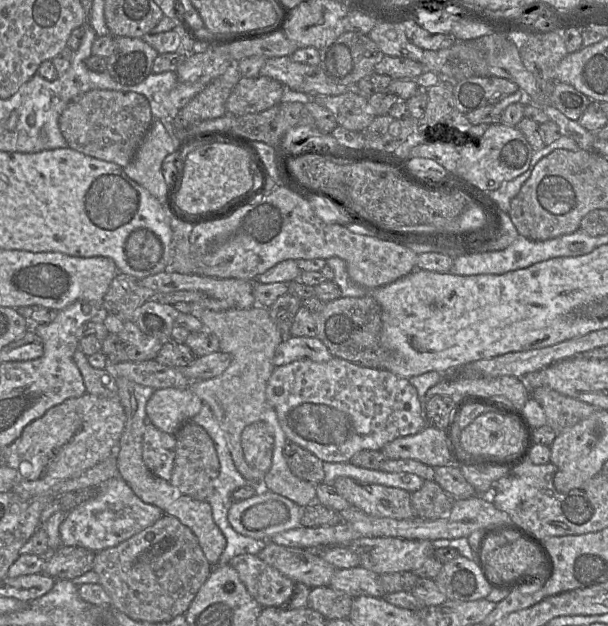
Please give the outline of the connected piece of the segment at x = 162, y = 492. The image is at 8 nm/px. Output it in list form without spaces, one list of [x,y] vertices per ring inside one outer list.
[[[123,377],[115,378],[115,382],[118,387],[118,398],[126,415],[125,427],[116,449],[118,476],[142,501],[159,507],[163,513],[176,517],[182,524],[190,528],[198,538],[207,560],[214,566],[225,549],[226,537],[213,519],[210,503],[185,495],[169,481],[155,476],[142,459],[143,435],[145,426],[149,423],[146,405],[154,389]]]

